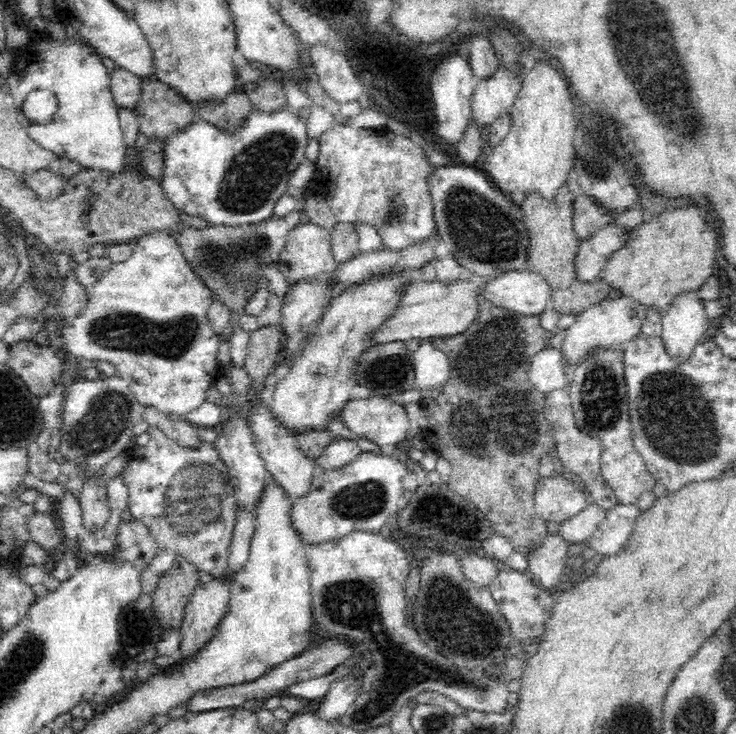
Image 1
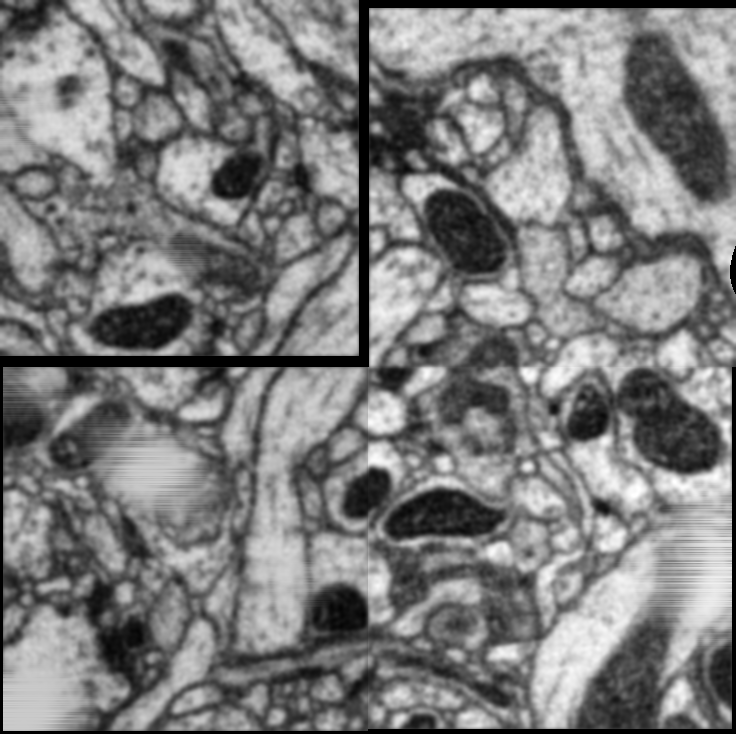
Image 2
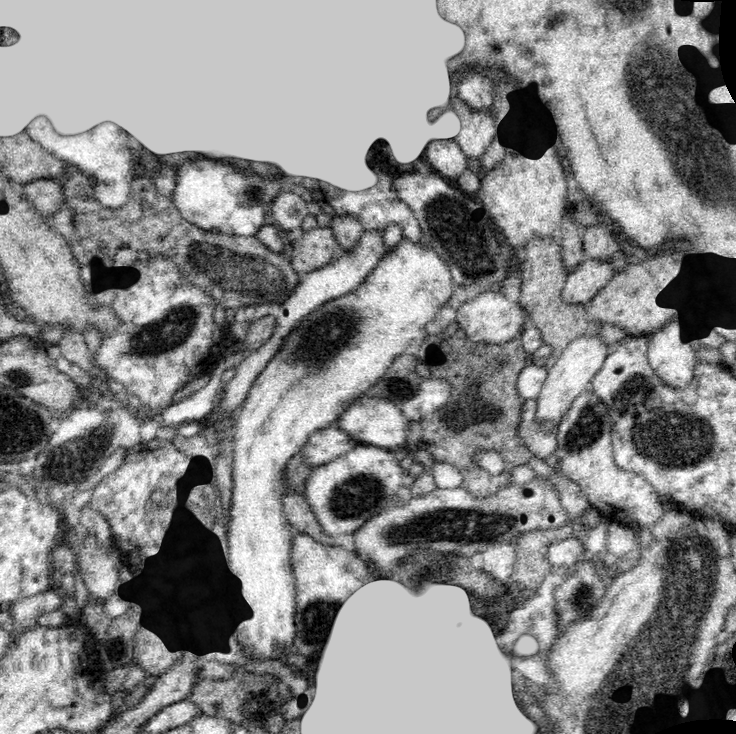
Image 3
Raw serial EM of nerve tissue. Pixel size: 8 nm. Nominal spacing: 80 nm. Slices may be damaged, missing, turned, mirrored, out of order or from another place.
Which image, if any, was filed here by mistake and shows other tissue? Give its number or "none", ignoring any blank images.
none

